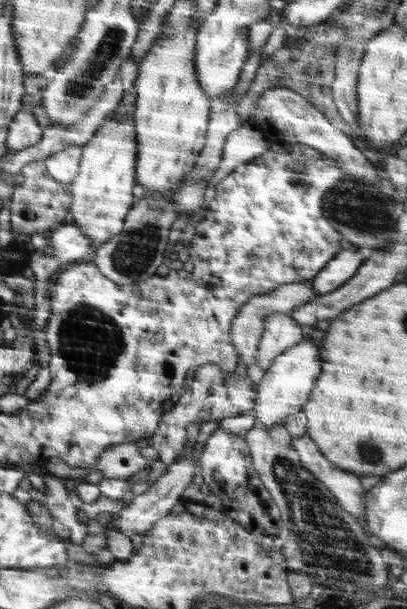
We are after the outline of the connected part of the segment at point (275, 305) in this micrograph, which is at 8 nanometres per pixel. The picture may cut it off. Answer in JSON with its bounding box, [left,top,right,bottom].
[230,279,318,367]

